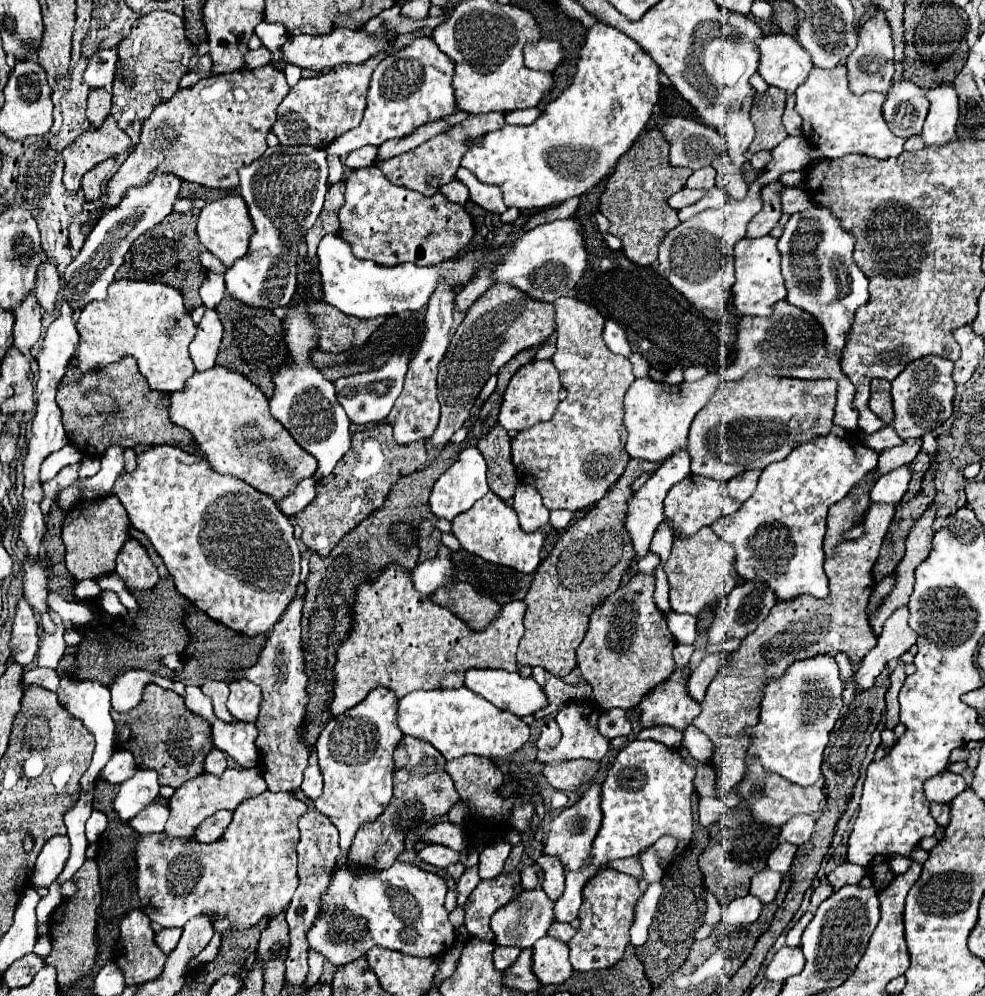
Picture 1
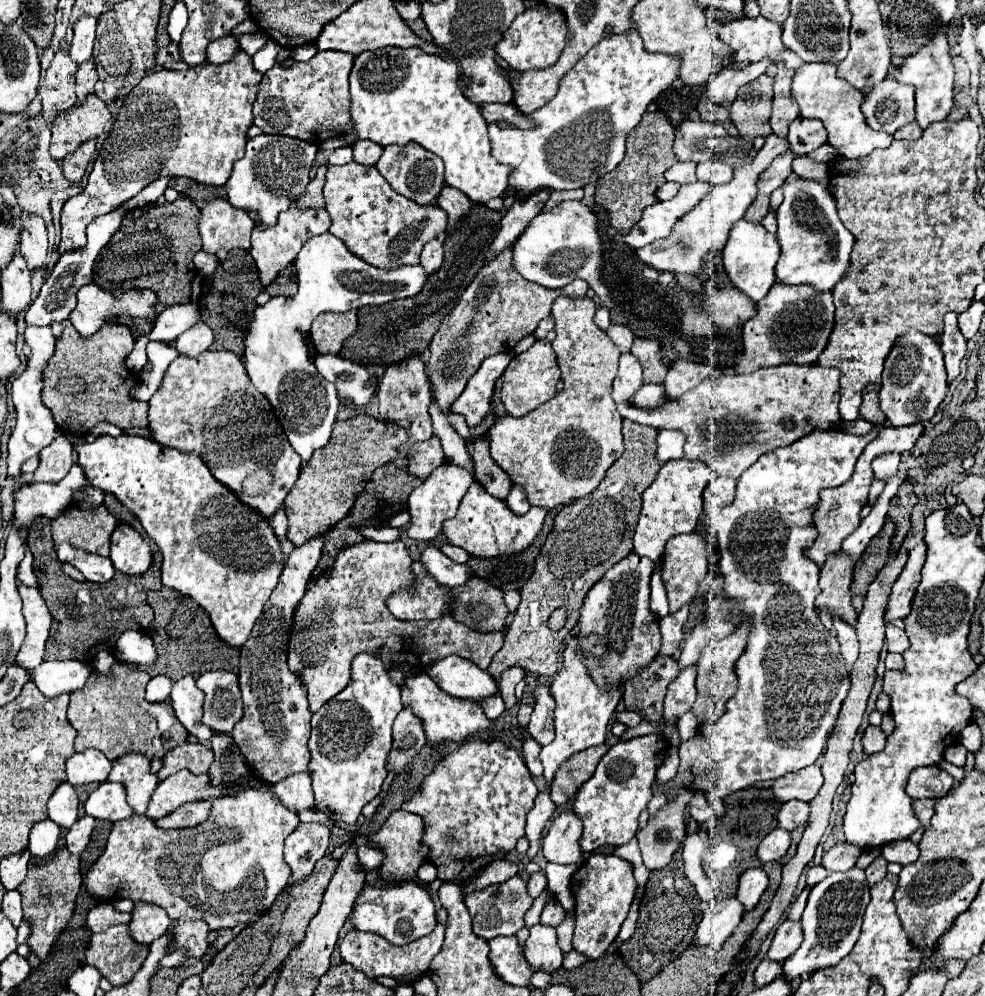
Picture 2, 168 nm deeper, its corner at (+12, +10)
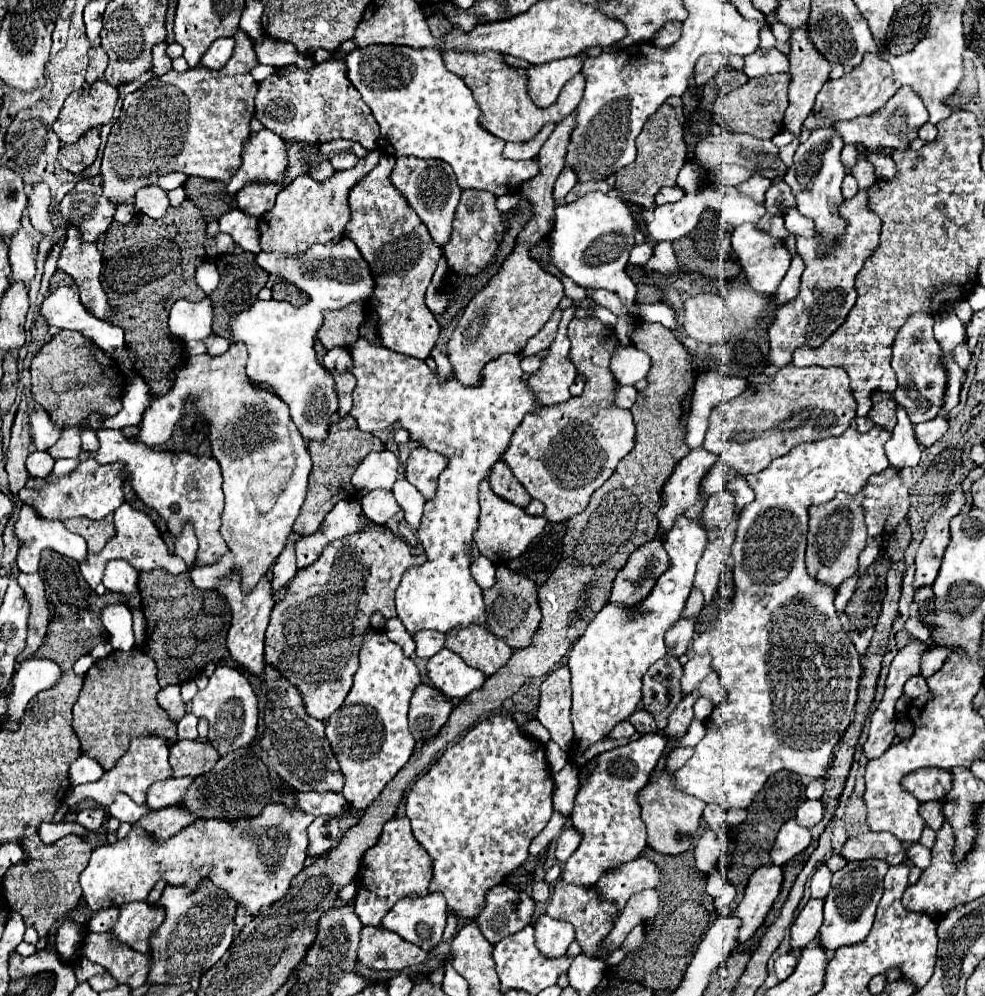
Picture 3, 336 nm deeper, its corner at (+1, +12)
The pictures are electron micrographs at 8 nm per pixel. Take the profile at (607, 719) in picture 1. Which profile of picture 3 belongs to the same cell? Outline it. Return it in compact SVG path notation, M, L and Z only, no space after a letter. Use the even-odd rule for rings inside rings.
M637 710L635 714L631 714L629 722L631 722L633 726L635 726L635 730L637 730L639 734L649 734L649 732L661 732L661 730L657 728L657 724L655 724L653 716L651 716L651 714L647 714L645 710Z

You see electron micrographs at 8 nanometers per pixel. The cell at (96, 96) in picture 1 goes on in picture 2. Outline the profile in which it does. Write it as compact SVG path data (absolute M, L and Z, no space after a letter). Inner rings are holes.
M94 62L80 64L78 70L76 70L76 96L78 96L80 104L84 104L88 94L94 92L96 82L98 82L98 74L96 74L96 68L94 68Z

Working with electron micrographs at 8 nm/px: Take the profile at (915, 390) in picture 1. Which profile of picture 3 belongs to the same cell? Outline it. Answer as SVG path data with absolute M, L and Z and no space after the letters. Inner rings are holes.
M915 312L907 318L903 328L897 332L891 366L899 378L893 398L907 410L911 422L921 424L933 420L943 406L943 390L947 388L947 374L941 364L941 346L933 336L933 314Z

